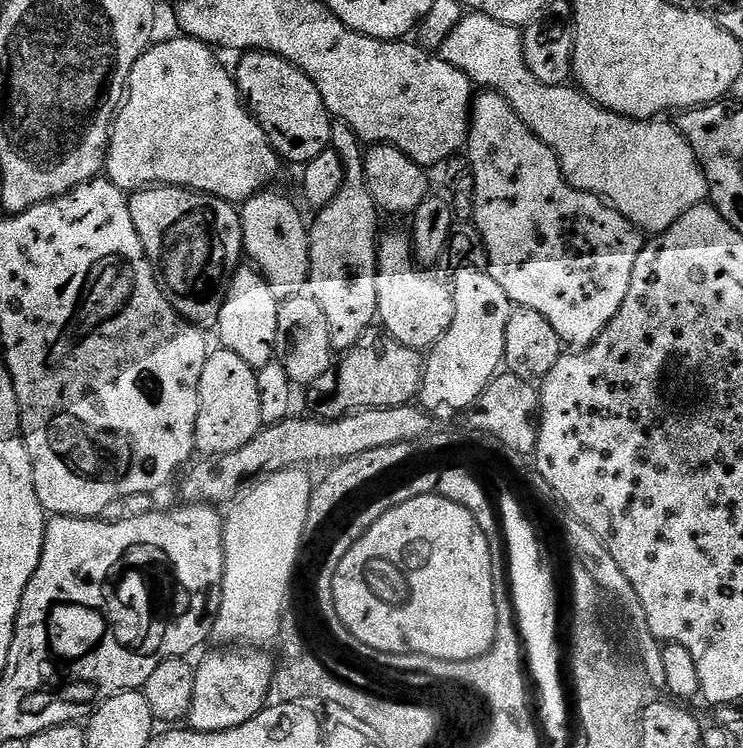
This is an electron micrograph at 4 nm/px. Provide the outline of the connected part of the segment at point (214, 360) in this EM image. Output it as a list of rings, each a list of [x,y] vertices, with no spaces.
[[[223,346],[209,351],[206,366],[202,366],[202,382],[198,386],[198,422],[196,447],[204,456],[221,456],[242,450],[260,433],[262,409],[258,403],[257,369],[252,368],[238,354]]]

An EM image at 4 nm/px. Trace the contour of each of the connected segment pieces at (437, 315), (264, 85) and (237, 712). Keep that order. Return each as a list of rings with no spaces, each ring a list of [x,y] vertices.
[[[385,235],[379,241],[376,254],[378,274],[378,320],[383,331],[402,346],[417,350],[431,349],[450,330],[454,322],[454,298],[451,287],[435,276],[435,271],[418,266],[414,259],[412,241],[407,235]]]
[[[250,52],[239,60],[234,79],[240,98],[262,126],[281,161],[303,166],[329,151],[333,117],[322,102],[322,94],[318,94],[318,86],[300,68],[269,52]]]
[[[228,646],[224,652],[212,652],[199,665],[195,665],[196,681],[194,682],[194,698],[186,717],[187,727],[194,732],[221,732],[234,730],[250,718],[254,718],[269,703],[268,692],[273,691],[276,664],[267,656],[267,651],[256,646]]]

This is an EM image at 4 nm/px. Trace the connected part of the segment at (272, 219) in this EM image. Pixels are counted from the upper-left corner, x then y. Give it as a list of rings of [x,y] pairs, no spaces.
[[[265,190],[243,201],[239,209],[244,250],[249,260],[268,279],[268,284],[281,297],[295,296],[309,283],[310,246],[309,225],[296,209],[296,204],[280,192]]]

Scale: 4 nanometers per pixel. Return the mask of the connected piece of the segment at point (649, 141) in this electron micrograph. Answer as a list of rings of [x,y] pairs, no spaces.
[[[481,12],[465,14],[458,26],[450,30],[450,38],[442,42],[438,55],[440,59],[450,62],[450,66],[462,70],[462,74],[466,74],[477,89],[496,92],[506,98],[518,118],[526,122],[526,126],[542,143],[554,150],[568,184],[611,204],[641,233],[665,232],[674,226],[674,222],[678,222],[678,218],[682,218],[682,214],[686,214],[686,210],[694,210],[694,206],[709,199],[708,183],[694,150],[676,127],[671,123],[663,124],[665,121],[660,118],[632,120],[629,116],[614,114],[595,104],[575,86],[551,88],[538,82],[538,78],[534,78],[526,66],[524,37],[517,25],[498,22]]]

